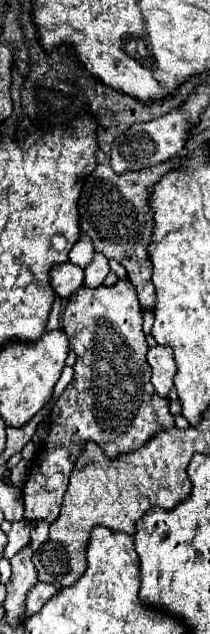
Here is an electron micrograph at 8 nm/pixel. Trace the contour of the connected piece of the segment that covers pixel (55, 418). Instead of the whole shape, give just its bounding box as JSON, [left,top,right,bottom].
[24,280,174,522]

